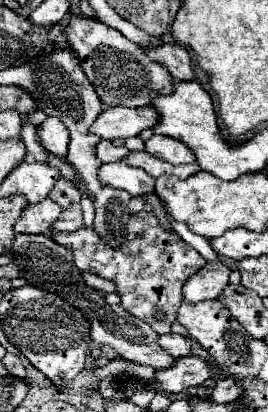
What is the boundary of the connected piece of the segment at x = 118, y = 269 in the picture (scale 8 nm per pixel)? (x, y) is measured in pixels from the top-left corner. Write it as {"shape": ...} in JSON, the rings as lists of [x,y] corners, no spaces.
{"shape":[[[140,211],[128,221],[128,237],[124,247],[112,249],[102,243],[102,237],[94,231],[94,227],[82,227],[74,233],[48,233],[50,239],[68,247],[74,255],[74,263],[80,271],[92,271],[98,277],[104,277],[116,285],[116,293],[120,295],[122,307],[134,315],[144,319],[158,335],[170,333],[170,319],[156,321],[154,307],[162,311],[178,311],[182,299],[182,285],[190,275],[198,273],[206,259],[188,243],[184,243],[174,231],[168,231],[160,225],[154,213]]]}

